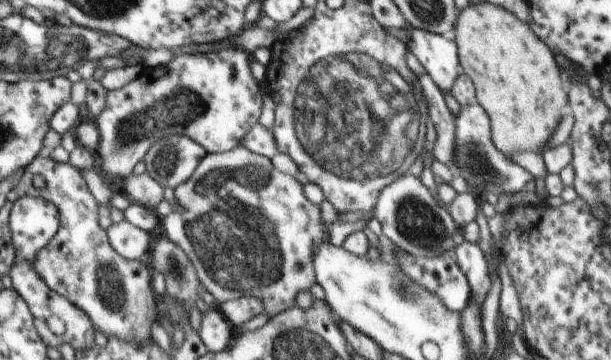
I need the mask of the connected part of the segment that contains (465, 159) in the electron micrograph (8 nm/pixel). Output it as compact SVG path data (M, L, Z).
M478 104L461 105L455 120L455 167L452 169L457 176L465 178L472 189L472 194L479 200L485 201L488 194L514 194L523 190L529 180L534 181L533 176L511 162L493 145L491 136L491 124L483 108Z

